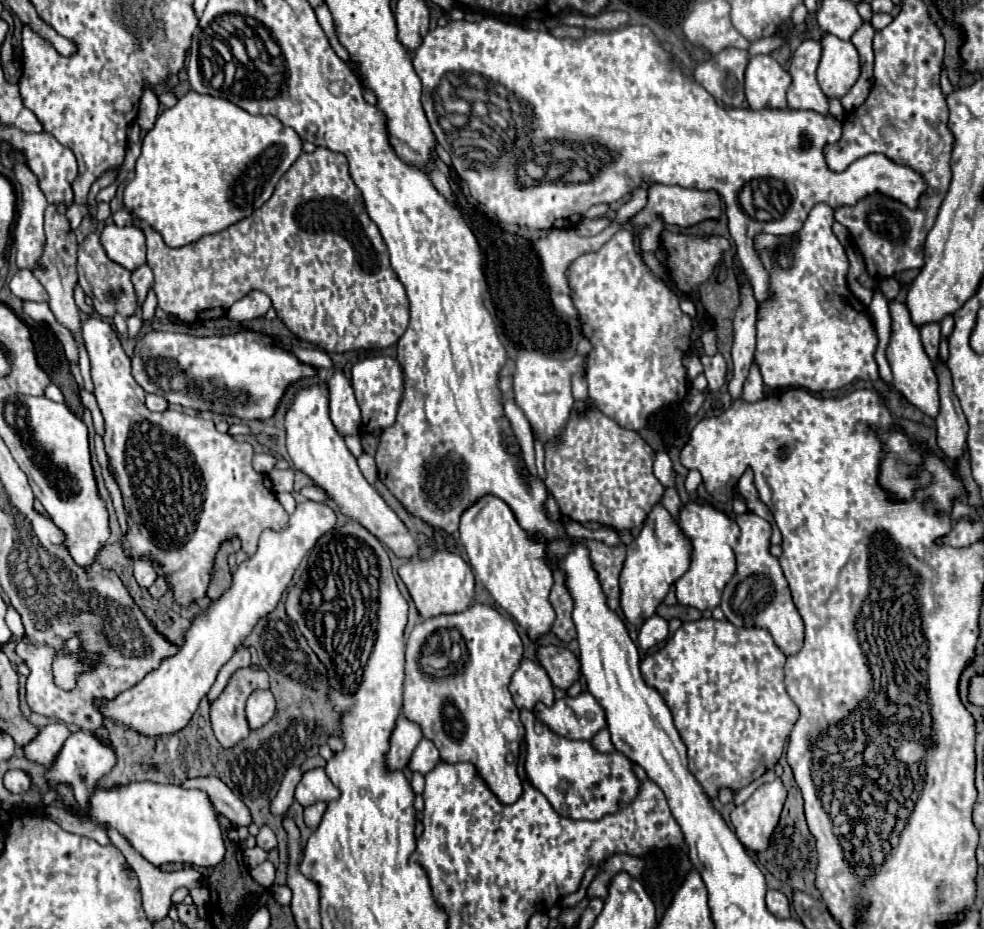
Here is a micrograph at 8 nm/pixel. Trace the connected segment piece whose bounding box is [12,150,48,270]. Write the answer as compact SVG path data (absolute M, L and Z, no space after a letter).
M12 150L16 158L16 180L22 184L22 206L18 210L18 220L14 226L14 242L16 242L16 264L18 268L36 270L38 260L44 250L44 208L48 202L38 188L36 176L24 164L20 152Z

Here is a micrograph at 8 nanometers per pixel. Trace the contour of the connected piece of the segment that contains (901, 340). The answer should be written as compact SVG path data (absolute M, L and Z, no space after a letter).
M890 300L888 308L890 308L890 318L892 318L892 334L890 334L890 342L888 342L888 348L886 348L886 358L888 358L888 364L890 364L892 374L894 374L894 386L904 394L904 398L910 404L920 408L928 416L936 418L938 410L940 410L938 384L936 384L936 374L934 374L934 368L932 368L932 360L928 360L928 354L924 352L920 332L912 324L908 306L904 302Z

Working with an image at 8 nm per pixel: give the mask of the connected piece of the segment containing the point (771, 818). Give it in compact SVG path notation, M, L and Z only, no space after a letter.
M774 778L772 782L758 786L746 804L732 810L730 820L736 828L736 836L748 850L762 852L768 848L768 840L778 824L784 800L786 788L780 778Z

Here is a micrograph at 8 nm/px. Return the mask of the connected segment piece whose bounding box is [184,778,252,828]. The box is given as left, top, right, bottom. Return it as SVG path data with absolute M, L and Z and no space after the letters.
M194 778L194 780L186 780L184 786L204 790L210 796L216 812L226 816L236 828L252 824L248 806L238 796L234 796L232 790L220 778Z

